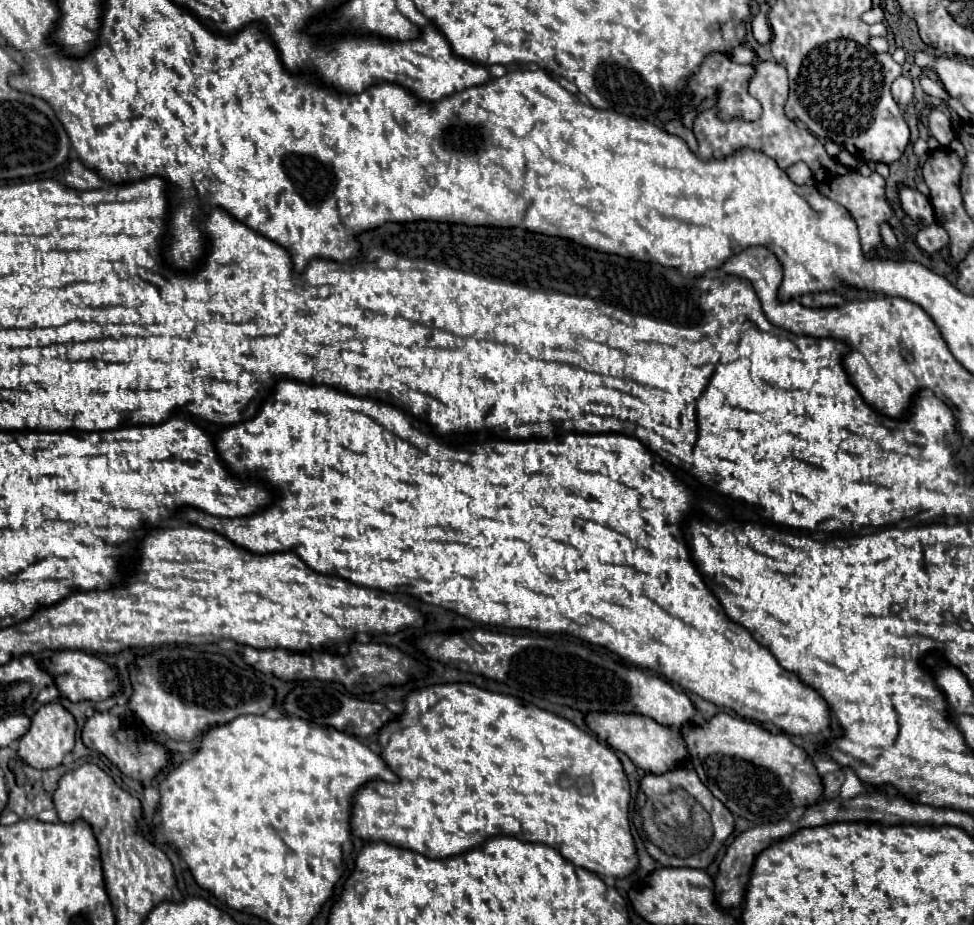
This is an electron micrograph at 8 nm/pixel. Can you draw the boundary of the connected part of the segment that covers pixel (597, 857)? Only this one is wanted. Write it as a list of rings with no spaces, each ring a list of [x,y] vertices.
[[[449,683],[449,685],[431,685],[421,691],[409,693],[405,701],[405,713],[385,725],[379,731],[379,745],[385,749],[385,761],[387,765],[401,777],[399,783],[385,783],[385,781],[373,781],[367,787],[359,789],[355,795],[355,805],[353,805],[353,817],[351,817],[351,827],[353,833],[365,841],[383,841],[387,845],[411,849],[415,853],[421,853],[429,859],[445,859],[453,855],[467,853],[475,847],[479,847],[485,839],[495,837],[495,835],[509,835],[525,843],[543,843],[559,851],[569,863],[583,867],[591,873],[605,875],[605,877],[615,877],[623,879],[631,873],[637,871],[639,867],[639,855],[637,847],[629,829],[629,803],[631,803],[631,789],[629,789],[629,779],[623,771],[623,765],[615,751],[611,751],[607,745],[603,745],[597,737],[591,733],[579,729],[573,725],[569,719],[559,717],[551,711],[539,709],[531,703],[525,703],[513,695],[503,695],[503,693],[491,693],[485,689],[479,689],[475,685],[465,685],[465,683]]]

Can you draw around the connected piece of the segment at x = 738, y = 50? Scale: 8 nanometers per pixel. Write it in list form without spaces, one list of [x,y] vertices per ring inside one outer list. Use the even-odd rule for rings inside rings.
[[[737,45],[735,49],[729,51],[729,59],[733,59],[735,63],[753,63],[753,51],[745,45]]]

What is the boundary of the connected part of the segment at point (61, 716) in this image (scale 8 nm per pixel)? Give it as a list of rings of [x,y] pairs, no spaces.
[[[47,703],[35,713],[35,717],[31,719],[31,729],[21,737],[19,755],[21,755],[21,759],[25,759],[25,763],[29,763],[31,767],[37,767],[37,769],[57,767],[57,765],[61,765],[63,757],[73,749],[75,731],[77,731],[75,717],[61,703]]]

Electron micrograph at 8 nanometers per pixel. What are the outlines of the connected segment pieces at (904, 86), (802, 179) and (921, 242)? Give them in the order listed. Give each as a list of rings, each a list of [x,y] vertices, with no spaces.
[[[907,77],[895,79],[891,85],[891,93],[899,105],[909,105],[913,101],[913,81]]]
[[[795,163],[793,167],[787,169],[787,175],[797,185],[813,185],[813,173],[805,163]]]
[[[937,223],[927,225],[917,233],[917,245],[927,253],[935,253],[935,251],[943,249],[947,243],[949,243],[947,231]]]

